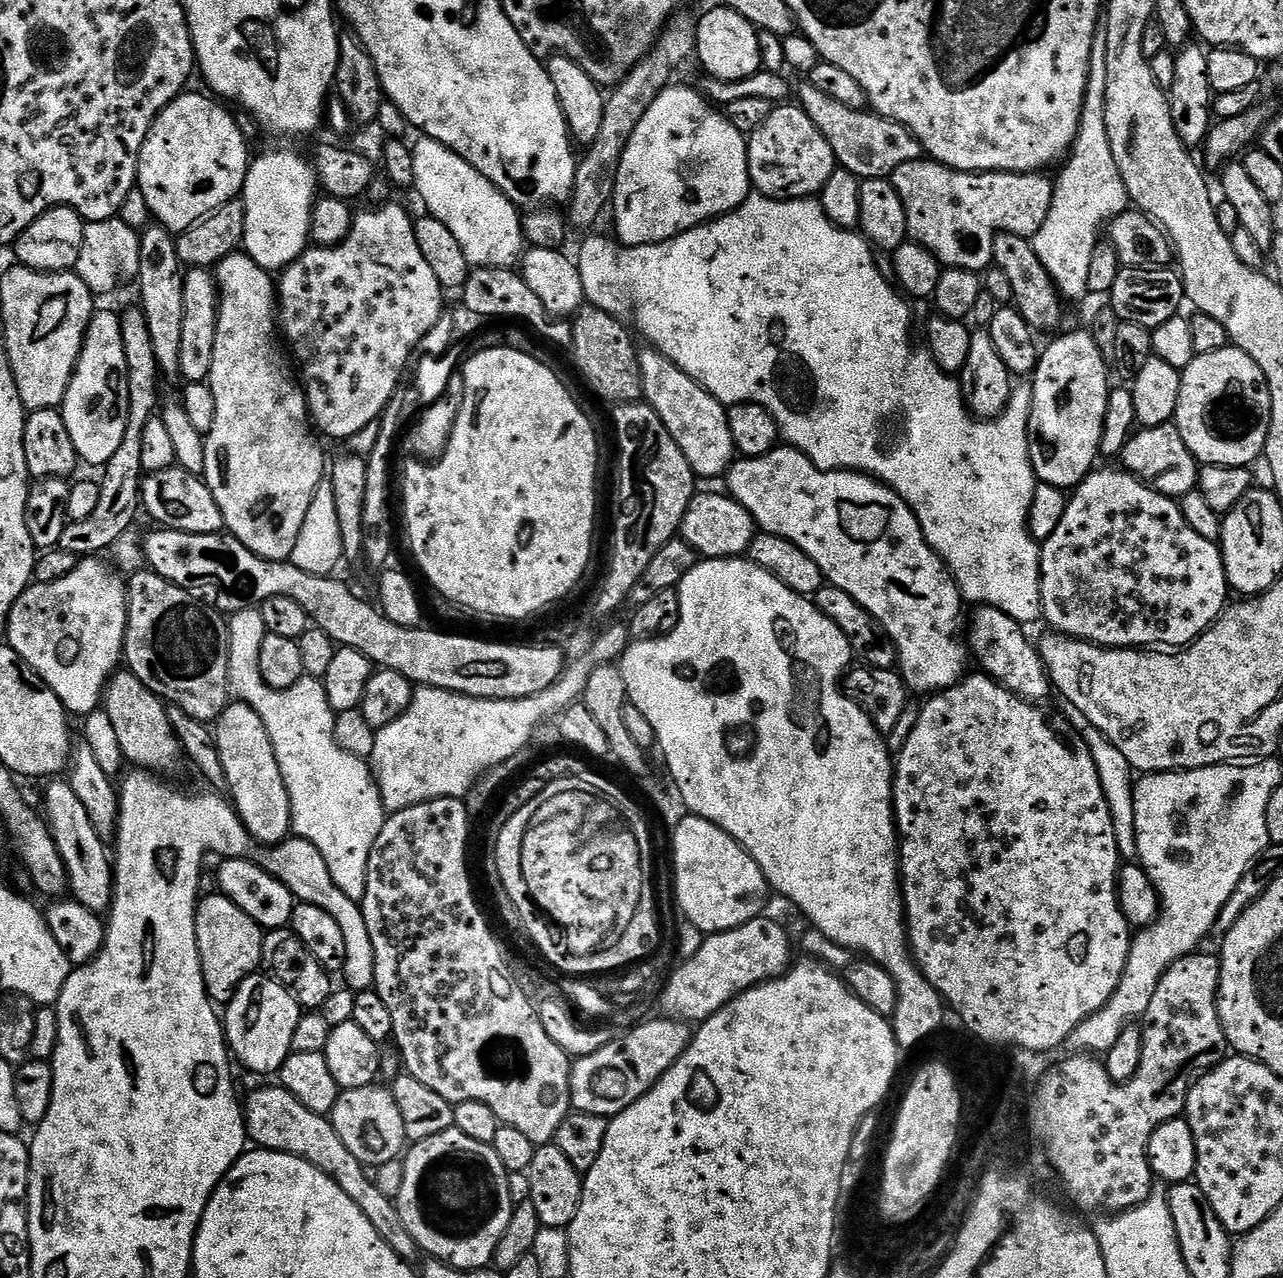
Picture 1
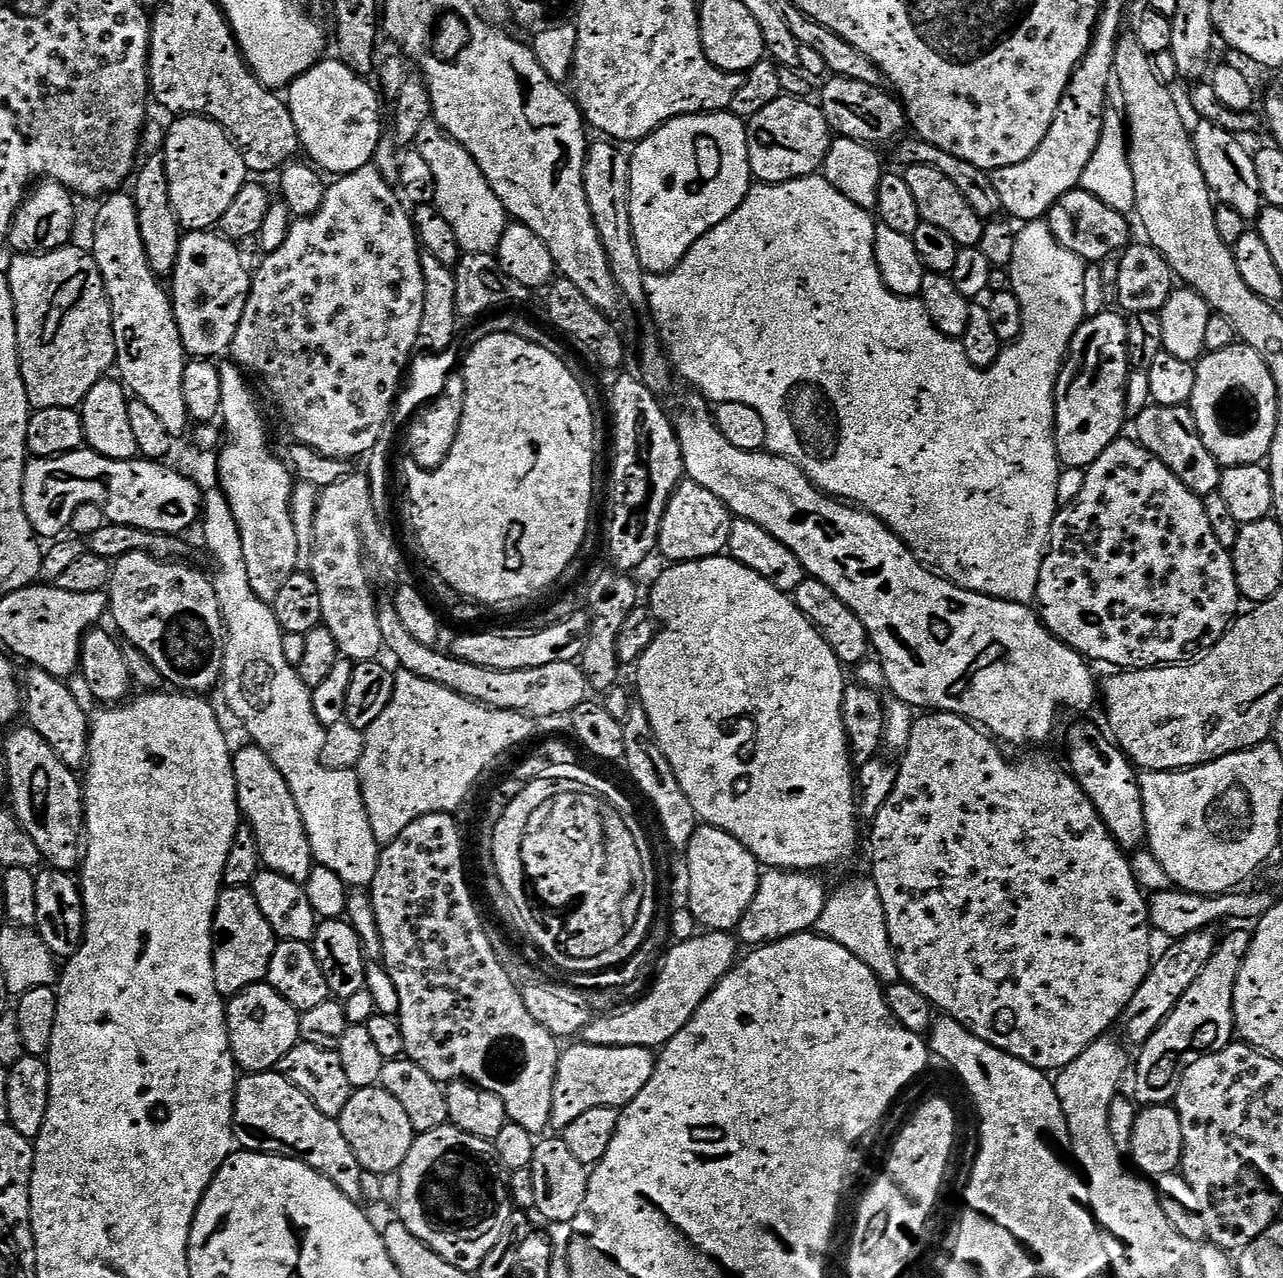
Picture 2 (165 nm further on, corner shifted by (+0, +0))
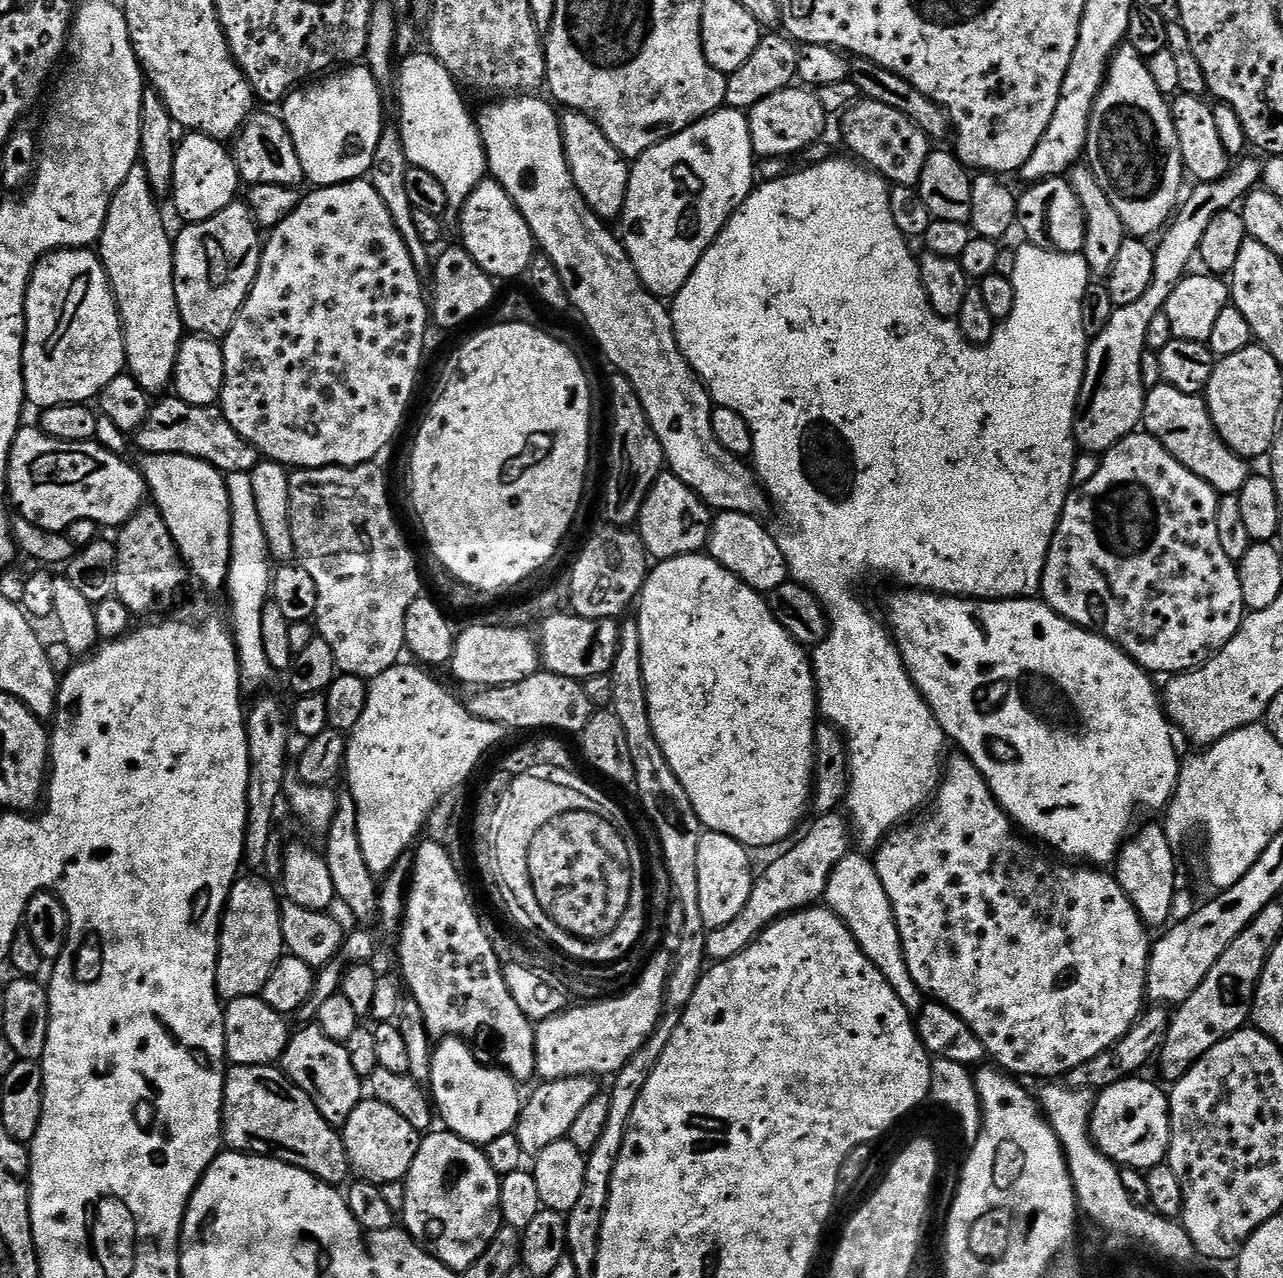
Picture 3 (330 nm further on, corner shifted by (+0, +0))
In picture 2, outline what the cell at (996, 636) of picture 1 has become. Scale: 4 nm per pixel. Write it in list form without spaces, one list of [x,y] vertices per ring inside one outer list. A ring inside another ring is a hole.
[[[1076,724],[1069,730],[1064,740],[1064,748],[1068,751],[1067,767],[1070,775],[1080,783],[1080,789],[1090,798],[1094,810],[1098,810],[1106,830],[1110,830],[1117,844],[1125,850],[1136,850],[1146,840],[1140,778],[1120,745],[1113,741],[1101,725],[1100,728],[1096,724]]]

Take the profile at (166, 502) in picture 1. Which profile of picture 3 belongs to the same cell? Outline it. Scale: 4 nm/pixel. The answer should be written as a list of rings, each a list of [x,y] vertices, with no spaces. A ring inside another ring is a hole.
[[[24,426],[16,433],[8,459],[8,494],[15,511],[34,522],[34,526],[42,526],[42,530],[64,532],[79,520],[93,520],[97,526],[104,527],[105,524],[106,527],[115,529],[136,515],[145,503],[146,485],[137,465],[135,468],[134,465],[127,464],[122,457],[103,448],[100,442],[62,442],[58,438],[50,438],[38,426]]]

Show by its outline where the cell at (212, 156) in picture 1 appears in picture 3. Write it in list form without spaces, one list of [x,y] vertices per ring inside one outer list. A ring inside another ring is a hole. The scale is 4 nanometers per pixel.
[[[188,132],[185,137],[176,145],[170,200],[176,203],[176,212],[181,216],[181,221],[197,224],[214,218],[214,214],[234,203],[242,181],[233,153],[229,149],[227,152],[224,149],[227,147],[221,141],[203,136],[201,132]]]

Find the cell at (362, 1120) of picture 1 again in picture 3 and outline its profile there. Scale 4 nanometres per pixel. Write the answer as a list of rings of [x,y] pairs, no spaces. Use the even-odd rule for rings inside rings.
[[[374,1098],[361,1099],[360,1104],[354,1106],[350,1118],[346,1118],[346,1122],[342,1125],[342,1135],[348,1155],[349,1169],[355,1175],[357,1172],[360,1175],[357,1177],[361,1181],[378,1185],[398,1182],[408,1175],[410,1166],[414,1162],[414,1154],[418,1154],[418,1146],[422,1139],[421,1133],[416,1132],[414,1126],[410,1126],[410,1122],[406,1122],[406,1118],[401,1118],[395,1110],[390,1110],[390,1106],[386,1106]]]

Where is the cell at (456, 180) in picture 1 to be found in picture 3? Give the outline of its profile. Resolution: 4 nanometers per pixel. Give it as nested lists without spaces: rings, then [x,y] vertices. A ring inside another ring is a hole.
[[[416,50],[404,58],[398,66],[398,88],[400,84],[400,121],[398,127],[402,146],[406,150],[406,158],[413,168],[421,168],[429,174],[434,174],[438,182],[446,190],[446,198],[453,209],[463,208],[466,198],[470,198],[479,184],[489,175],[488,155],[480,137],[480,125],[477,117],[468,113],[464,100],[460,97],[461,85],[452,77],[450,70],[432,55],[431,51]]]

